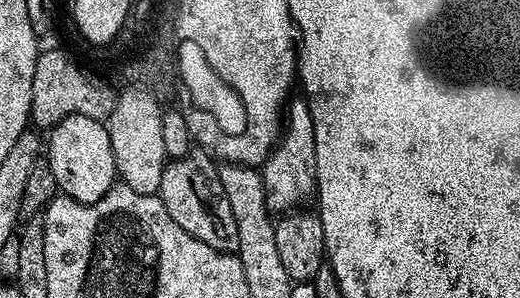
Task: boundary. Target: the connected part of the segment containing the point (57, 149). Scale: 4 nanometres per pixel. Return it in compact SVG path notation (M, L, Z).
M68 115L59 125L55 125L53 129L49 130L48 137L50 137L48 164L59 190L65 196L76 199L85 205L91 205L99 201L115 185L116 174L114 171L110 131L103 122L88 118L85 115Z

